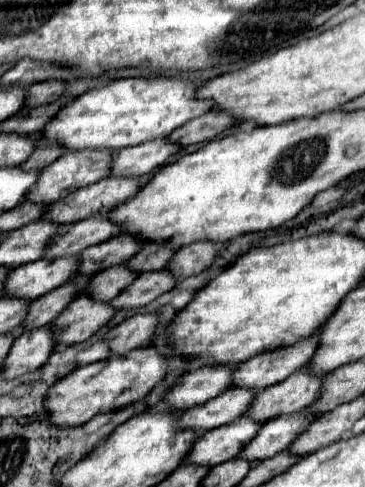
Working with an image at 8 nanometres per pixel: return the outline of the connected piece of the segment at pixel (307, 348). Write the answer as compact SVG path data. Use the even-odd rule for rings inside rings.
M303 338L291 346L277 348L273 352L259 354L251 360L245 360L235 366L231 386L261 390L273 386L275 382L283 382L289 374L301 370L313 356L317 348L317 338Z

